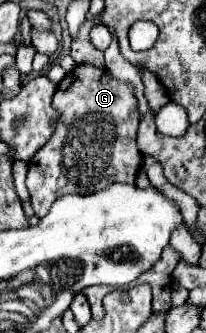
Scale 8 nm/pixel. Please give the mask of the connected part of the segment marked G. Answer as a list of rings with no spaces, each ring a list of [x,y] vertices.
[[[78,64],[58,84],[52,106],[62,112],[58,128],[30,160],[26,178],[38,218],[46,216],[52,202],[64,194],[92,194],[114,182],[134,184],[142,166],[142,154],[136,148],[140,112],[128,84],[116,80],[106,68]]]

